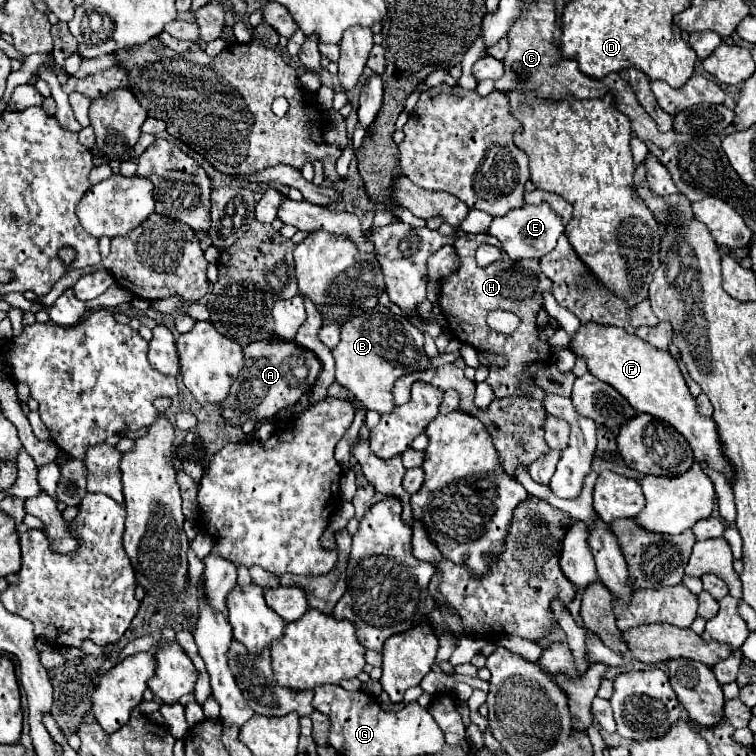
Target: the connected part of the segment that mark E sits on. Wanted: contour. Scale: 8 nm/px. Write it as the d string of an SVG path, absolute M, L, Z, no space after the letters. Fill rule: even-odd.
M525 203L523 207L509 211L509 215L493 219L493 223L489 227L489 233L501 241L503 249L507 251L507 255L511 259L523 259L523 257L541 259L543 255L547 255L555 247L557 237L563 231L565 231L565 227L563 227L561 219L553 213L553 209L547 203L539 203L539 205Z

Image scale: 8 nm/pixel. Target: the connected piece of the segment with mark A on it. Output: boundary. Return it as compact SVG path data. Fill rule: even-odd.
M259 341L249 343L243 349L245 367L241 369L239 377L235 379L229 397L221 405L221 415L231 425L243 425L251 415L257 419L269 419L279 409L291 407L299 401L301 395L313 389L317 375L321 371L321 361L317 355L293 341Z

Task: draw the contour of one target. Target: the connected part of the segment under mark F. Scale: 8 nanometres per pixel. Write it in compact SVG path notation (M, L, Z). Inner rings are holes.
M597 323L581 325L569 347L577 357L585 357L589 371L597 379L613 385L635 411L669 421L681 435L685 435L685 439L689 439L695 459L699 463L709 463L715 471L721 471L725 479L729 479L729 485L733 485L735 471L721 449L717 425L713 423L713 417L705 419L705 415L697 415L695 397L689 393L677 359L669 351L653 349L651 343L645 343L637 335L629 335L621 327L605 327Z

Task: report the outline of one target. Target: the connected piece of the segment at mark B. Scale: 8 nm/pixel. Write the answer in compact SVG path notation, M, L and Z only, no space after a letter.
M377 305L373 311L363 313L361 317L353 317L341 329L341 341L333 349L335 357L335 379L343 387L347 387L355 399L365 403L367 409L377 413L389 413L395 409L393 401L393 385L399 377L423 371L429 365L429 357L423 349L425 337L423 333L401 315L391 313L389 307Z

